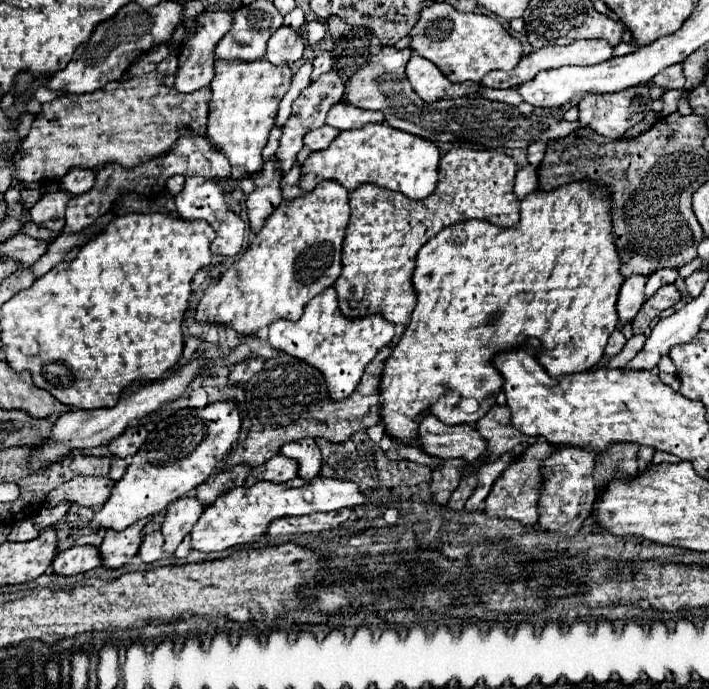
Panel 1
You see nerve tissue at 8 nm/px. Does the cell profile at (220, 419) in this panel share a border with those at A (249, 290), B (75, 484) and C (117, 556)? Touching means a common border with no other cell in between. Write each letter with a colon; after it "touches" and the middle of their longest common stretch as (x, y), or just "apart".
A: apart
B: touches (109, 496)
C: touches (119, 530)

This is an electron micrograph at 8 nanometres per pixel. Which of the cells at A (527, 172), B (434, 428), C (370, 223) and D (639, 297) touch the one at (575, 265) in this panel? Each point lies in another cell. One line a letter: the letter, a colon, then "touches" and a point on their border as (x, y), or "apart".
A: touches (528, 193)
B: touches (445, 422)
C: touches (438, 232)
D: touches (616, 304)

